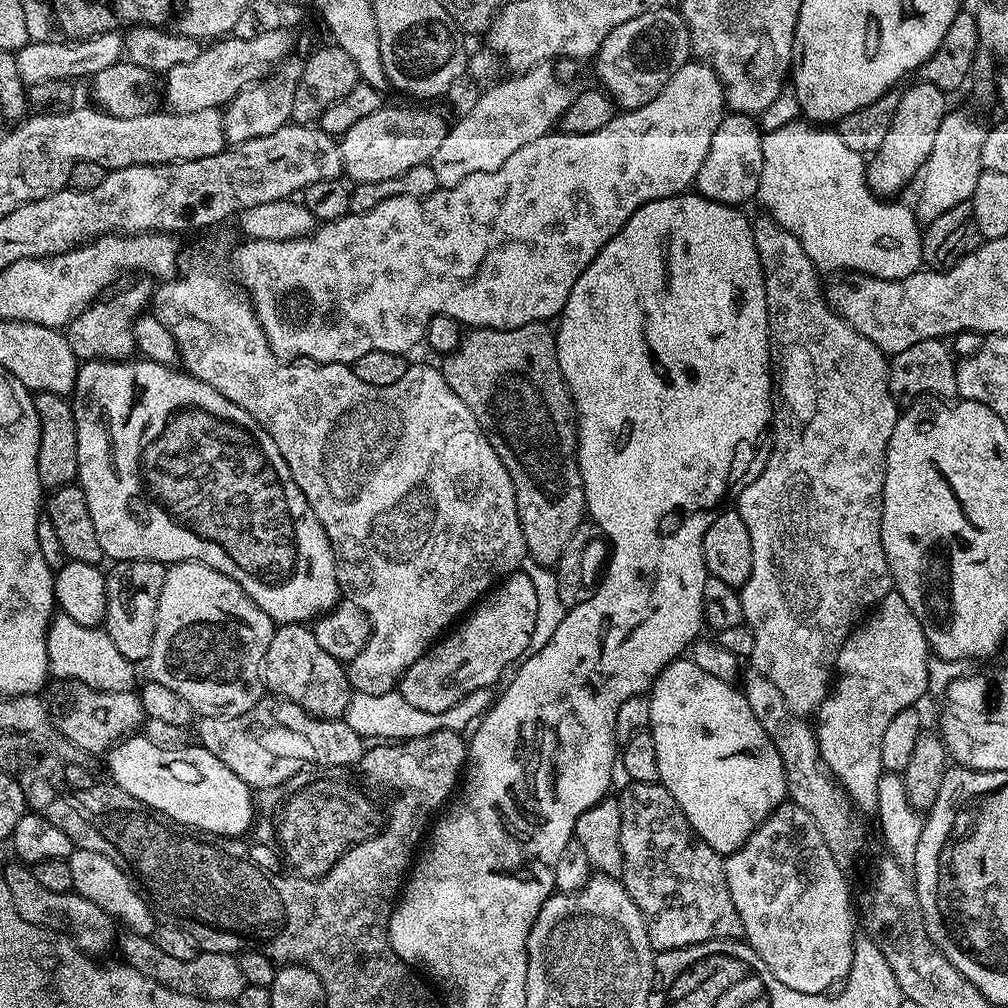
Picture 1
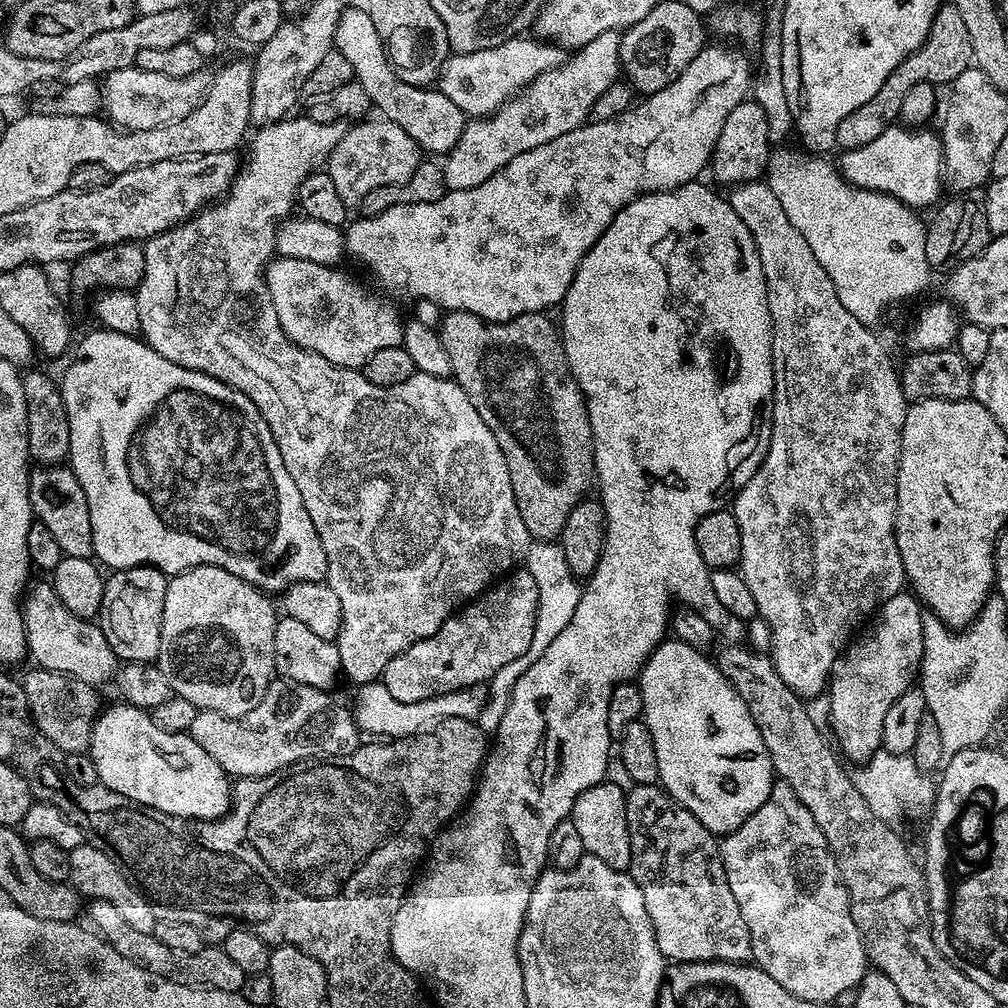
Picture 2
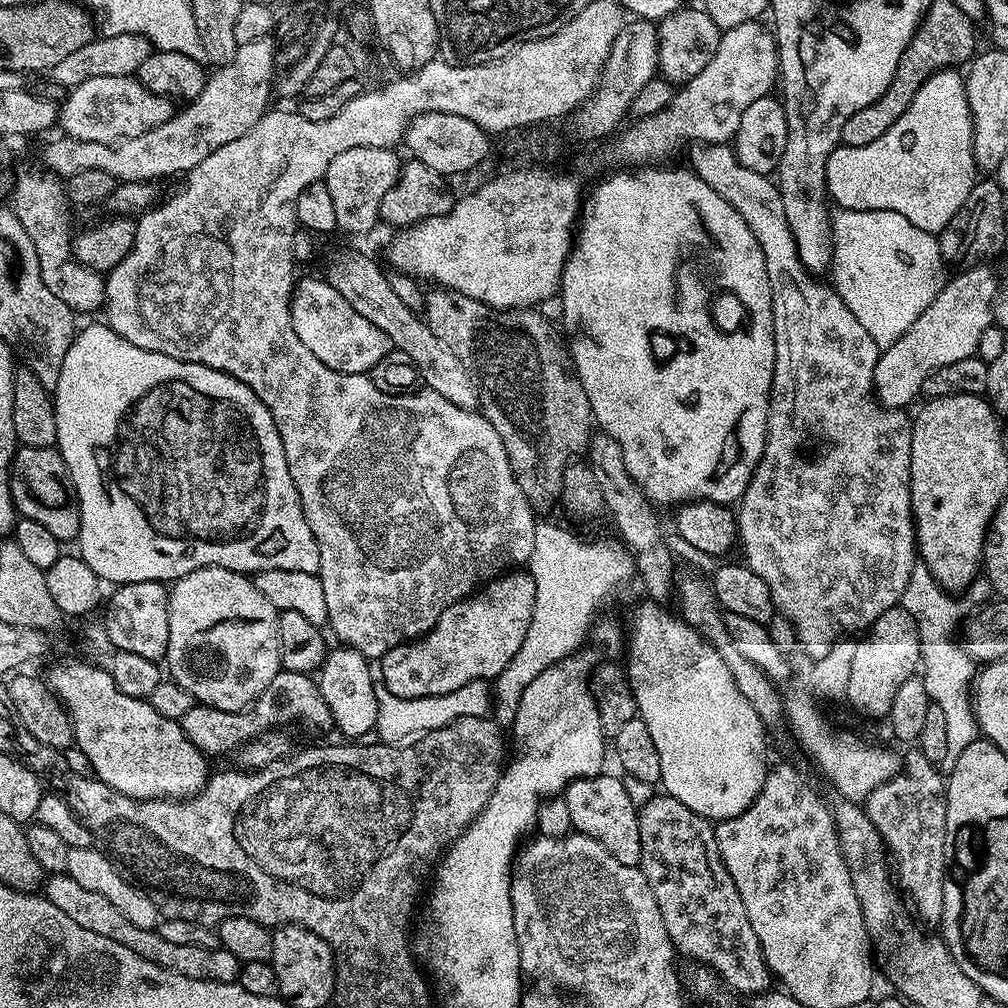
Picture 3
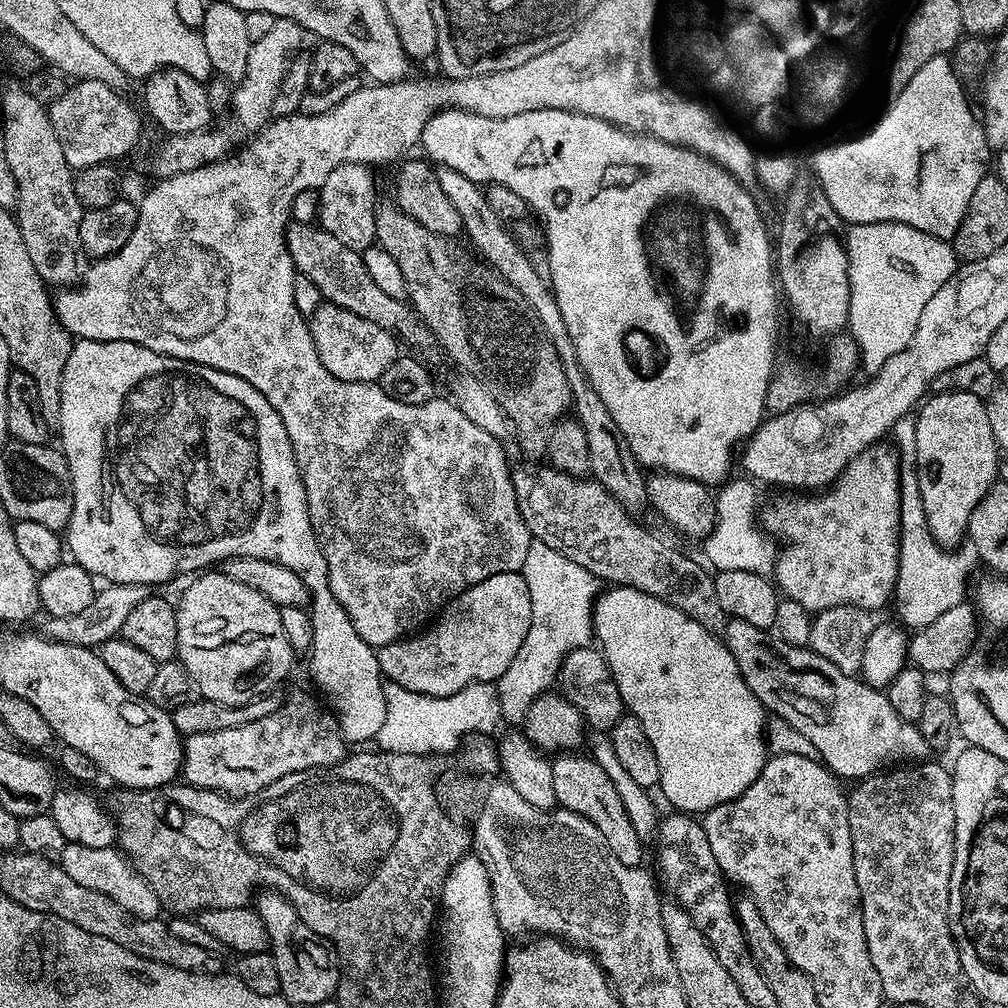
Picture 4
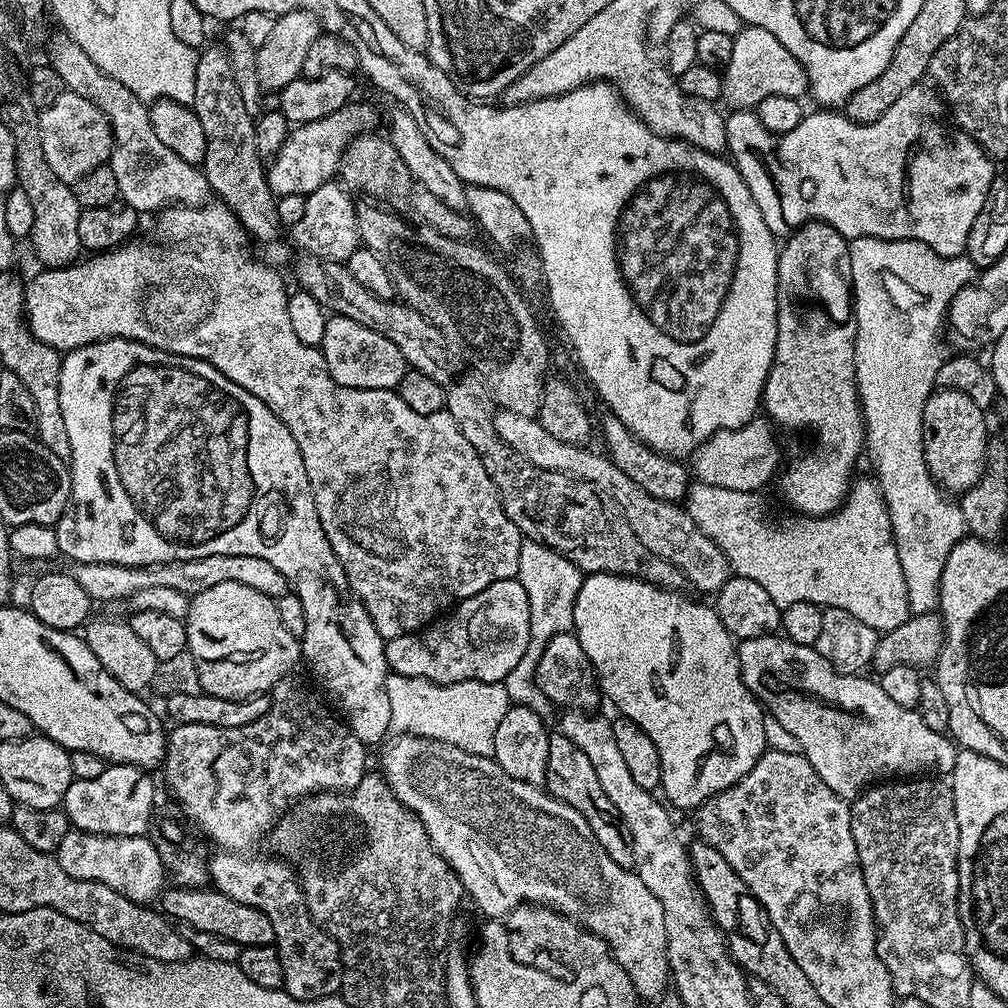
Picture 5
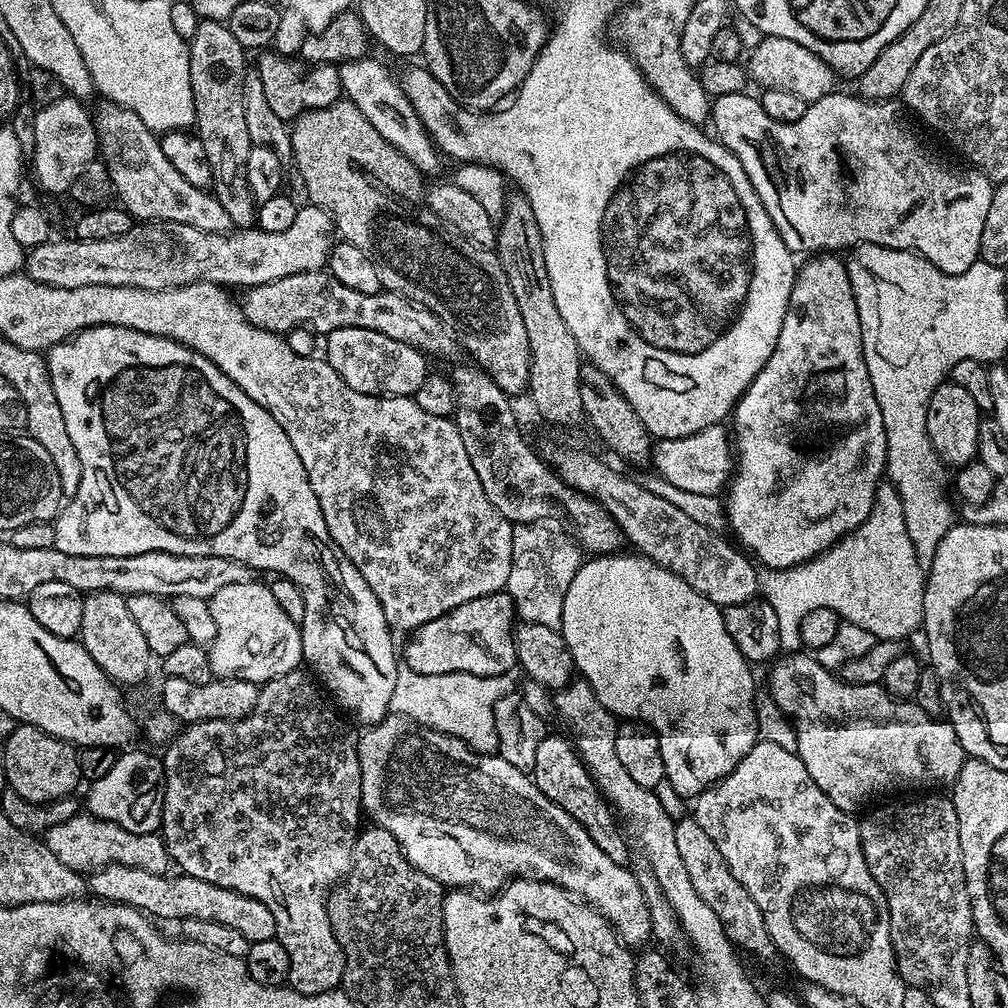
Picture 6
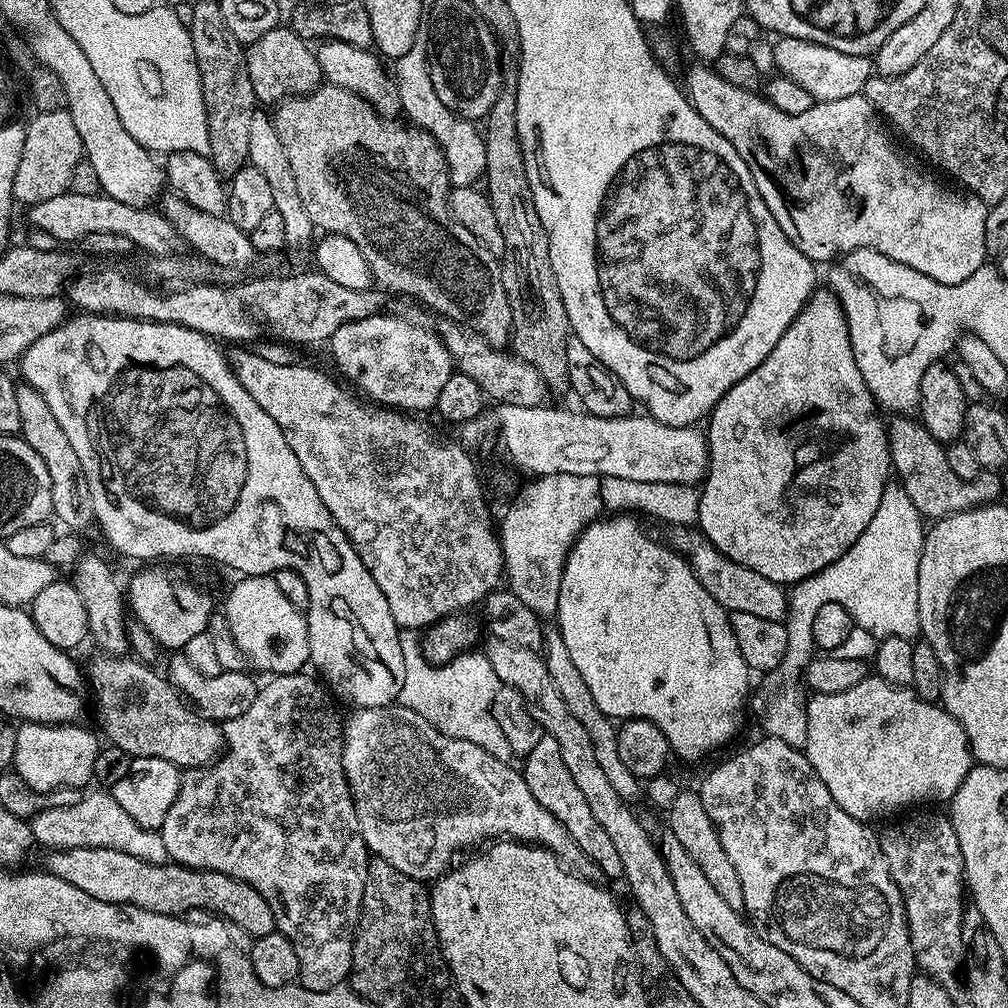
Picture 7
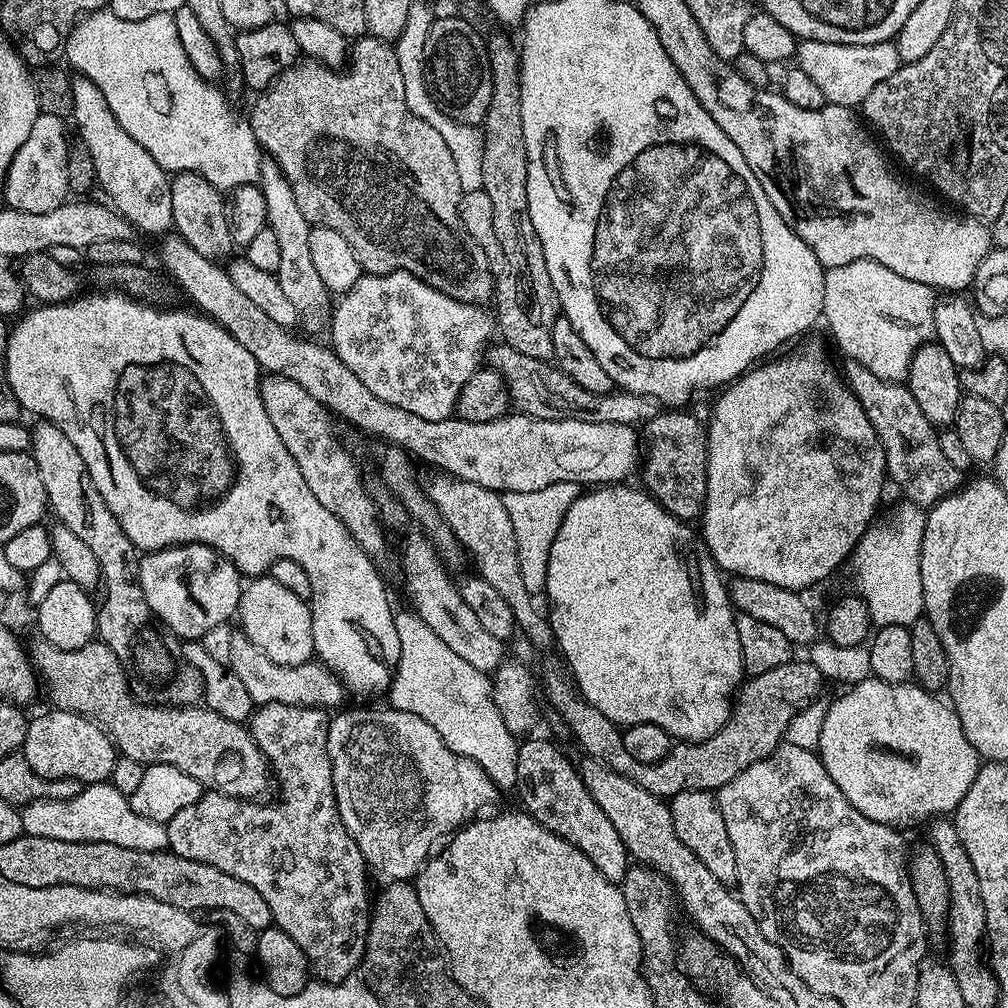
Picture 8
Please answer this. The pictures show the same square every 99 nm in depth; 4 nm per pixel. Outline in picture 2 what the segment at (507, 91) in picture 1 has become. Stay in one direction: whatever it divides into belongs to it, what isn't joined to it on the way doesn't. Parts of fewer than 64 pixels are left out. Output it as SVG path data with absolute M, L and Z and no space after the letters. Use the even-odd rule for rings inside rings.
M619 31L598 34L594 42L585 44L573 55L576 56L573 60L571 57L559 68L542 73L491 116L469 119L462 138L443 157L445 189L470 190L482 186L482 182L502 170L510 158L518 158L518 154L526 154L526 150L534 150L589 123L594 102L598 102L621 75L620 38Z

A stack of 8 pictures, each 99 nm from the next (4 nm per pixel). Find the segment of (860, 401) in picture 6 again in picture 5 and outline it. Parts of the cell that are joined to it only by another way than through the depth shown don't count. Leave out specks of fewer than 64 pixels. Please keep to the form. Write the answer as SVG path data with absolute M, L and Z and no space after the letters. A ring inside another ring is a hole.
M810 220L807 224L797 228L791 236L783 241L779 249L778 258L778 286L776 287L776 349L772 365L768 371L768 377L764 383L764 395L762 397L762 408L766 413L767 419L773 425L784 428L808 428L812 435L812 453L809 456L800 456L797 460L787 461L786 467L779 473L778 485L780 492L784 495L784 500L793 508L793 513L806 516L829 516L835 512L845 501L849 487L853 483L854 474L852 467L856 464L856 459L861 459L865 451L865 429L864 429L864 410L860 406L860 394L856 389L856 313L854 311L854 301L852 299L852 271L850 270L850 250L849 241L845 240L838 230L834 230L832 224L823 224L821 220Z

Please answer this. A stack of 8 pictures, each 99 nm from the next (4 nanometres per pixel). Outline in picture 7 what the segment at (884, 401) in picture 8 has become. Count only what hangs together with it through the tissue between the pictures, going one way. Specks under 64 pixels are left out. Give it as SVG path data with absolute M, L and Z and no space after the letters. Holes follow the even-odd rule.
M902 414L897 415L889 421L887 430L893 471L925 519L937 520L964 512L966 509L977 508L981 504L999 501L1002 492L1000 474L993 469L981 469L974 479L958 477L951 469L945 445L933 438L917 419Z

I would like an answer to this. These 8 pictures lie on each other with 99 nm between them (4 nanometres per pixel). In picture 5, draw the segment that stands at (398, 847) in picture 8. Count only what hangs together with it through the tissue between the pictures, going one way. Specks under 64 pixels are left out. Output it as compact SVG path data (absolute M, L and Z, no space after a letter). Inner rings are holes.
M400 734L395 739L393 744L385 743L383 745L385 748L384 753L380 756L381 769L379 768L379 771L382 773L384 781L388 783L388 787L392 789L392 793L399 798L400 803L420 819L429 842L440 853L440 857L448 863L449 868L459 876L460 885L470 900L472 896L473 902L480 907L480 912L484 918L498 920L502 916L509 916L521 904L538 904L552 908L564 916L569 916L575 924L581 924L586 930L590 930L595 936L600 936L608 943L608 948L614 954L618 966L622 966L622 970L626 970L636 995L641 1001L657 1000L659 996L663 996L669 991L670 973L668 970L666 918L662 918L662 906L659 904L658 898L654 898L654 894L650 894L650 890L646 890L642 878L638 878L633 869L618 866L618 862L614 862L614 858L610 858L610 854L606 854L606 850L602 850L602 846L598 846L598 838L594 838L594 830L590 830L590 826L586 826L586 818L582 818L582 814L578 814L578 810L566 806L560 800L555 800L553 796L548 795L543 787L518 782L518 778L510 778L510 774L506 774L506 770L502 770L502 766L498 766L491 756L466 754L466 750L458 750L458 746L450 746L446 742L438 742L421 736Z

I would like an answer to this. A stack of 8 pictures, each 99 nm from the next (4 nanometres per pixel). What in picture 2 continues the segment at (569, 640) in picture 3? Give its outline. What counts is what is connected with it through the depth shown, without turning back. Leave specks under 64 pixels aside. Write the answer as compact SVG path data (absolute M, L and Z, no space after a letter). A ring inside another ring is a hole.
M537 540L529 543L526 569L530 574L534 574L534 581L538 582L538 610L534 622L533 641L530 642L524 656L502 667L487 682L488 701L475 719L477 726L487 734L495 733L497 726L502 722L502 714L506 714L506 706L509 698L512 697L518 678L522 678L522 674L526 674L528 667L544 653L546 646L550 646L550 642L554 642L554 638L558 638L558 634L566 630L566 622L574 618L574 610L580 601L581 581L572 573L570 566L566 566L566 554L562 554L559 543L550 540Z

